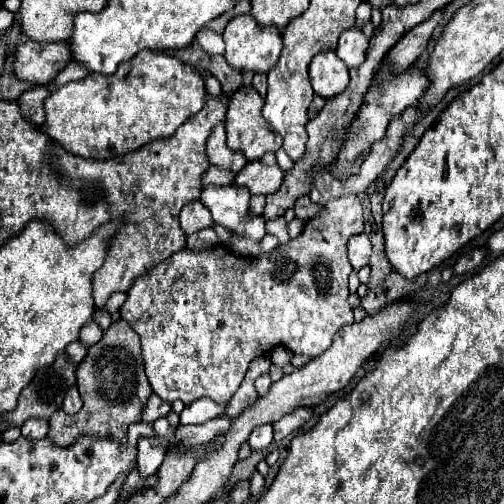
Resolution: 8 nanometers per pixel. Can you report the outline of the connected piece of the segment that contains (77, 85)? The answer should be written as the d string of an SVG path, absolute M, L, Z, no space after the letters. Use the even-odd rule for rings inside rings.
M138 52L112 76L88 74L48 96L44 132L68 152L84 158L116 158L144 144L166 138L206 102L204 78L190 64L162 52Z

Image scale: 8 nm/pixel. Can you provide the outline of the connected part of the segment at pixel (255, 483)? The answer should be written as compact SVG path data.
M254 472L254 474L250 476L250 494L252 494L254 498L260 498L262 492L264 492L264 478L260 476L260 472Z

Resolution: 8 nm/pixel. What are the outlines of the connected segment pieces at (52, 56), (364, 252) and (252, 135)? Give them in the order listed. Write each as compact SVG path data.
M34 42L18 44L14 54L14 76L32 86L42 86L68 64L66 42Z
M362 232L362 234L356 234L348 240L348 256L350 256L350 264L352 268L358 272L362 266L368 264L368 256L370 256L370 240L368 236Z
M242 86L236 90L228 102L228 112L226 112L226 142L228 148L234 148L242 152L248 160L258 160L266 152L276 152L282 148L282 136L272 130L272 126L264 120L262 116L262 106L264 100L252 86Z

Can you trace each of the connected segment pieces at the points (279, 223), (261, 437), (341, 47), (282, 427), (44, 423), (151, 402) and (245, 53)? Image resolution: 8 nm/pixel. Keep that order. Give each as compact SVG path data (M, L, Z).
M284 219L269 220L266 222L267 232L278 237L280 245L286 245L290 241L287 231L287 222Z
M272 422L270 424L262 424L256 426L248 438L252 450L260 450L260 448L268 448L272 444Z
M350 28L350 30L344 30L340 34L336 54L348 68L360 66L366 58L366 50L368 50L368 38L364 36L364 32Z
M296 408L292 414L280 418L278 424L274 424L274 440L280 442L280 440L286 438L288 434L296 432L298 428L302 428L302 426L310 420L312 414L314 414L312 408Z
M28 418L22 424L22 436L42 438L44 434L48 434L48 418Z
M152 394L152 396L148 398L144 410L142 410L142 422L154 422L156 418L166 416L170 410L172 410L172 408L170 408L168 402L164 402L164 400L160 400L160 396Z
M250 14L234 16L228 22L224 42L224 56L228 64L238 70L268 72L282 52L280 30L276 26L258 26L256 18Z

